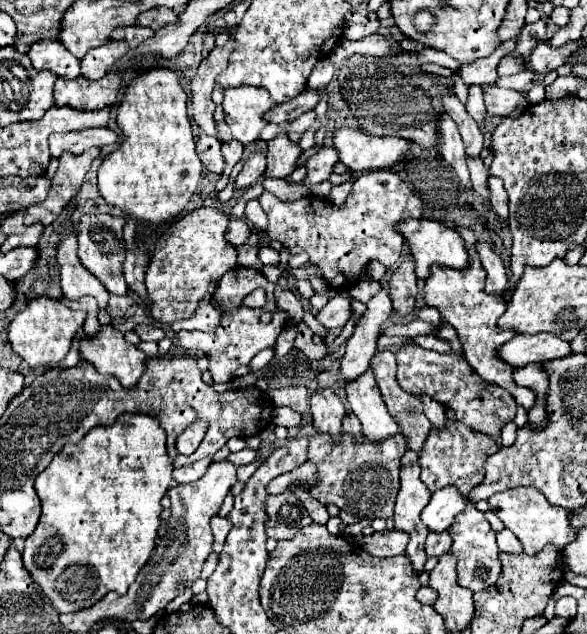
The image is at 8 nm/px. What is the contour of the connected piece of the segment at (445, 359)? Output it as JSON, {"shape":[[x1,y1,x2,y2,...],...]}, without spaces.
{"shape":[[442,324,438,330,438,338,448,340,452,344,452,352,440,354,434,350,424,350,416,344,404,344,398,350,396,360,398,360,400,388,414,396,428,394,440,404,452,406,458,422,462,422,464,426,470,426,476,432,484,432,492,438,498,438,502,426,512,422,516,416,516,400,506,390,500,390,500,386,484,382,482,378,476,378,476,372,468,366,462,354,462,344,458,340,456,330,452,330,452,326]]}

